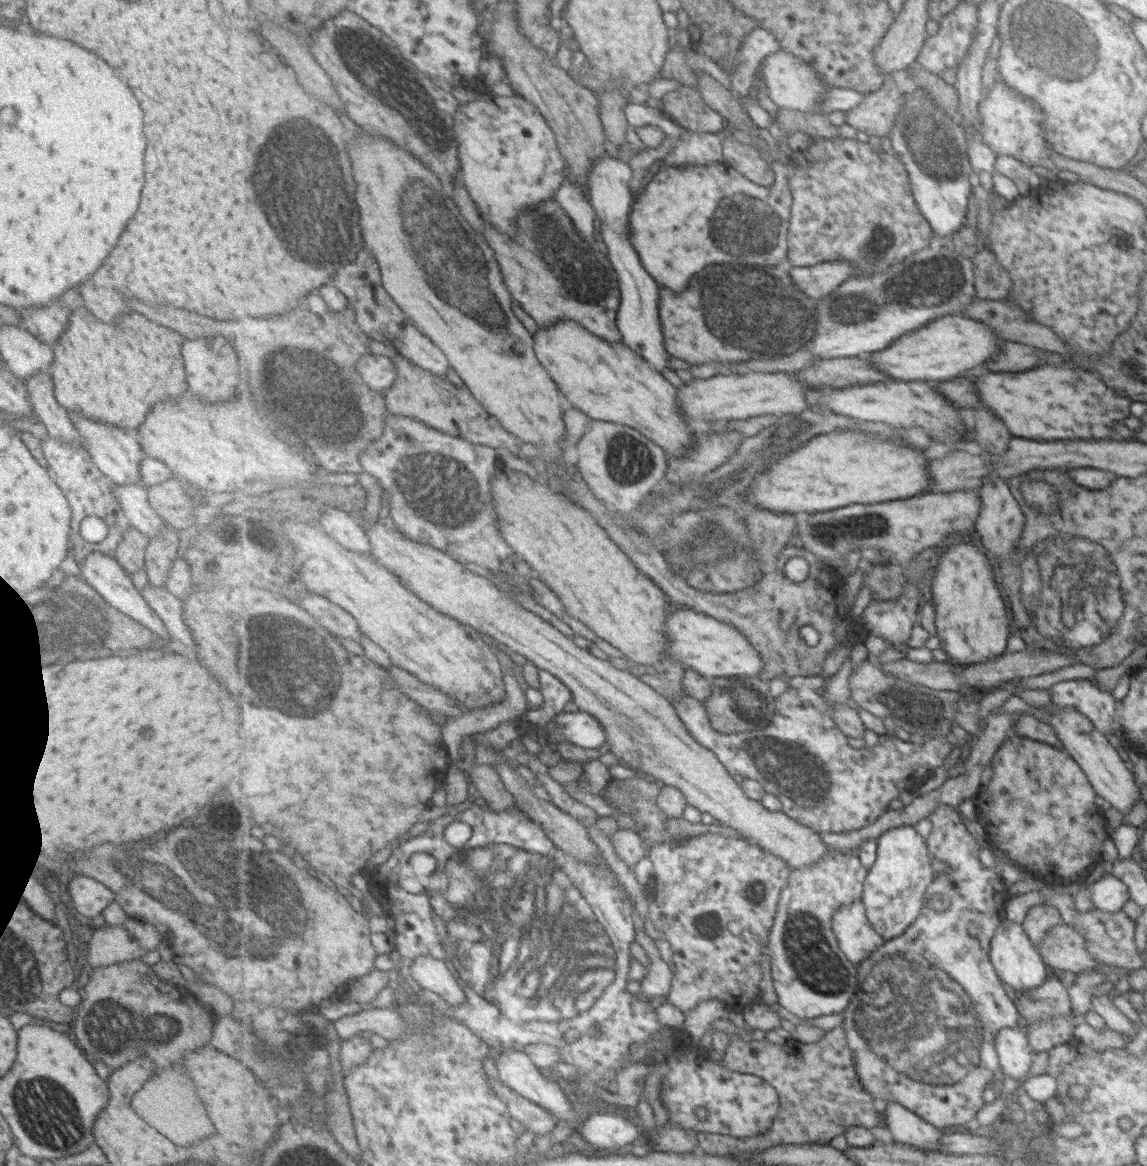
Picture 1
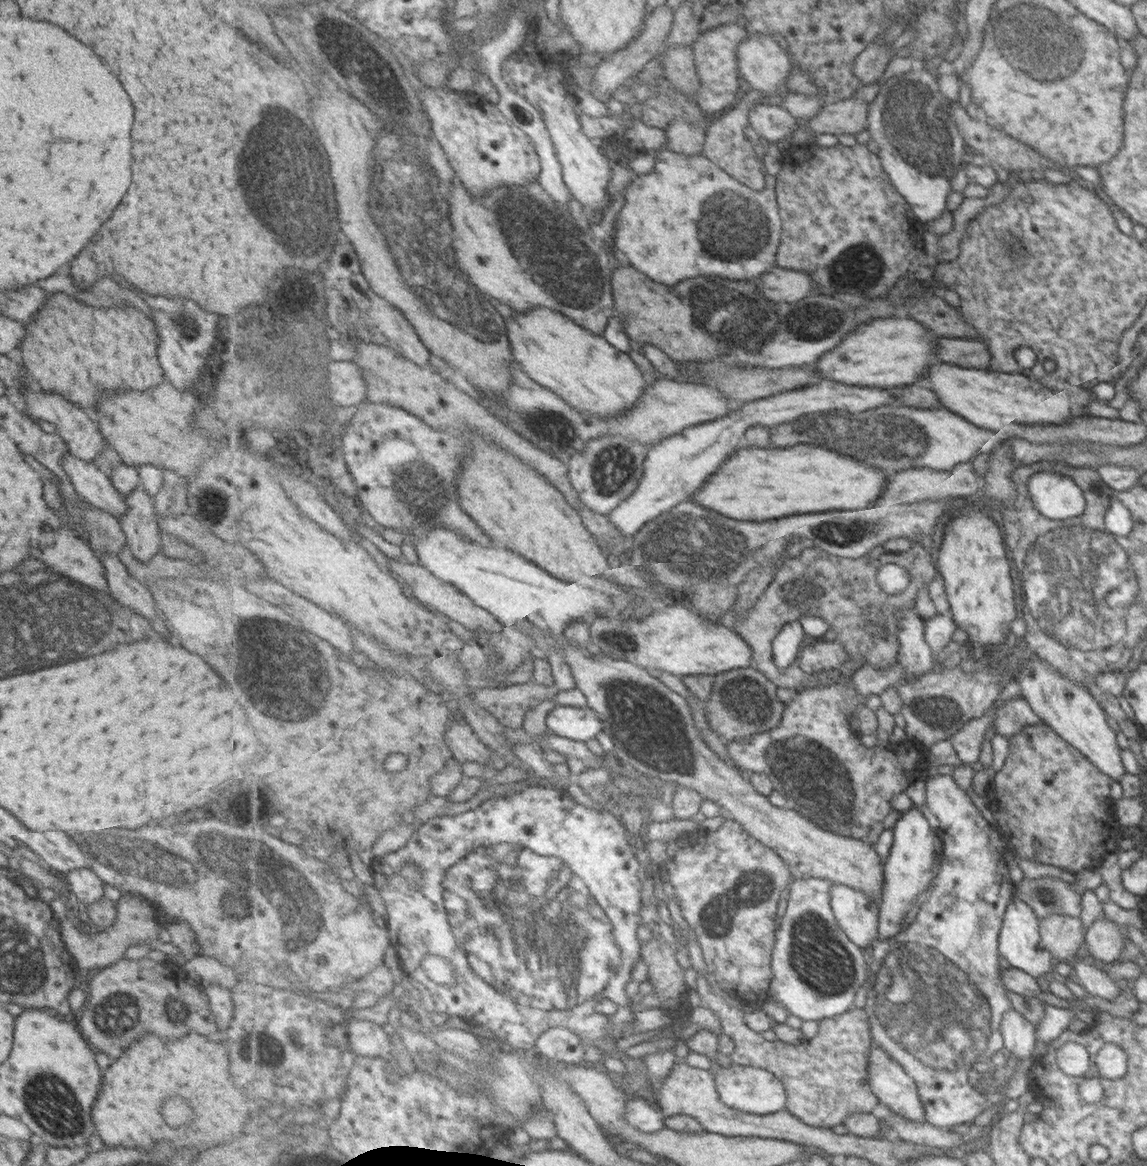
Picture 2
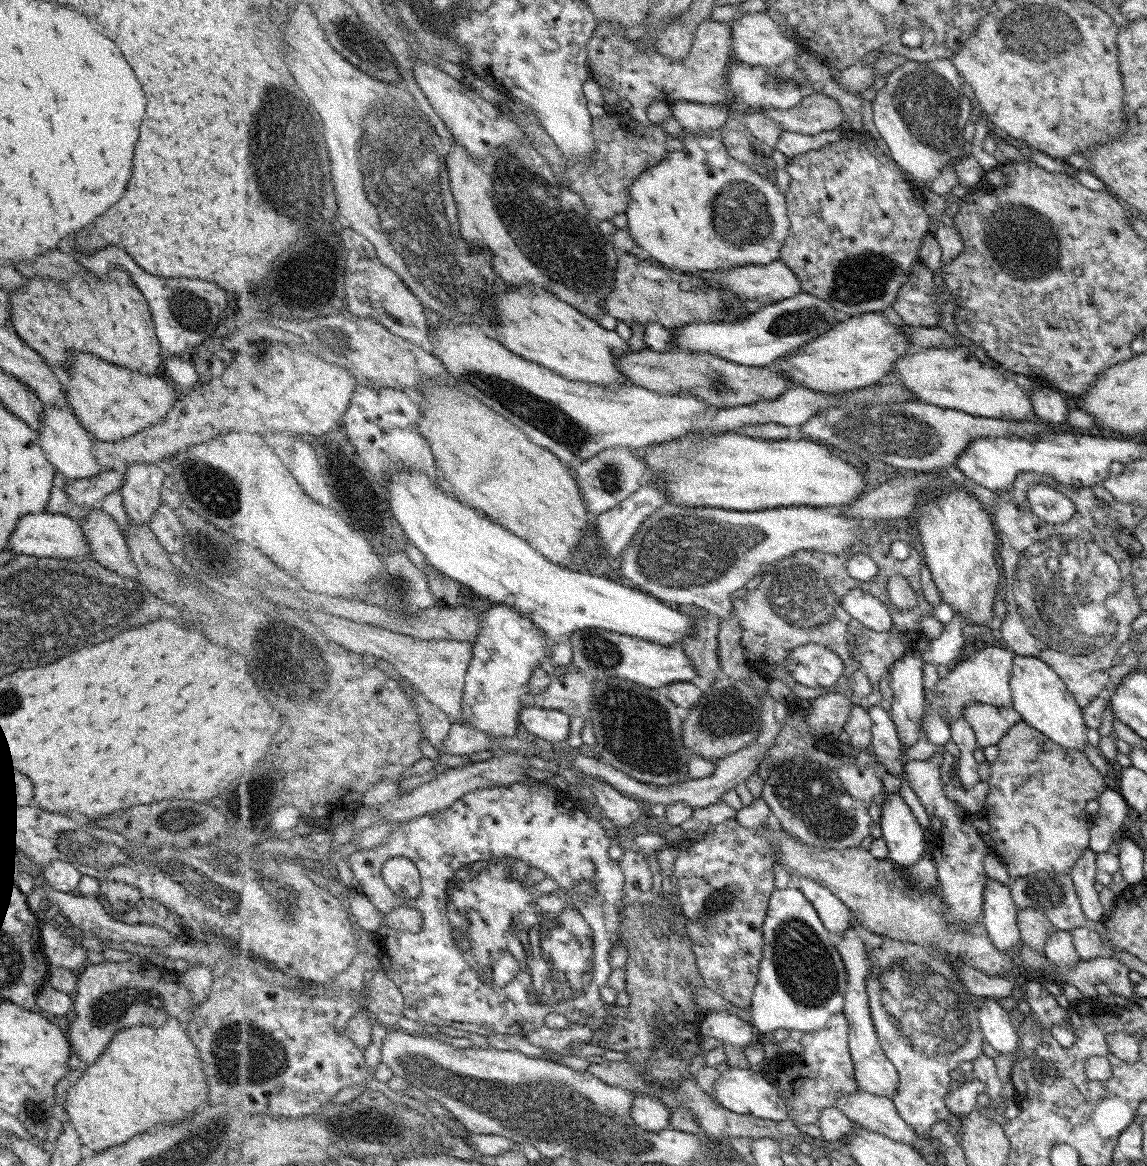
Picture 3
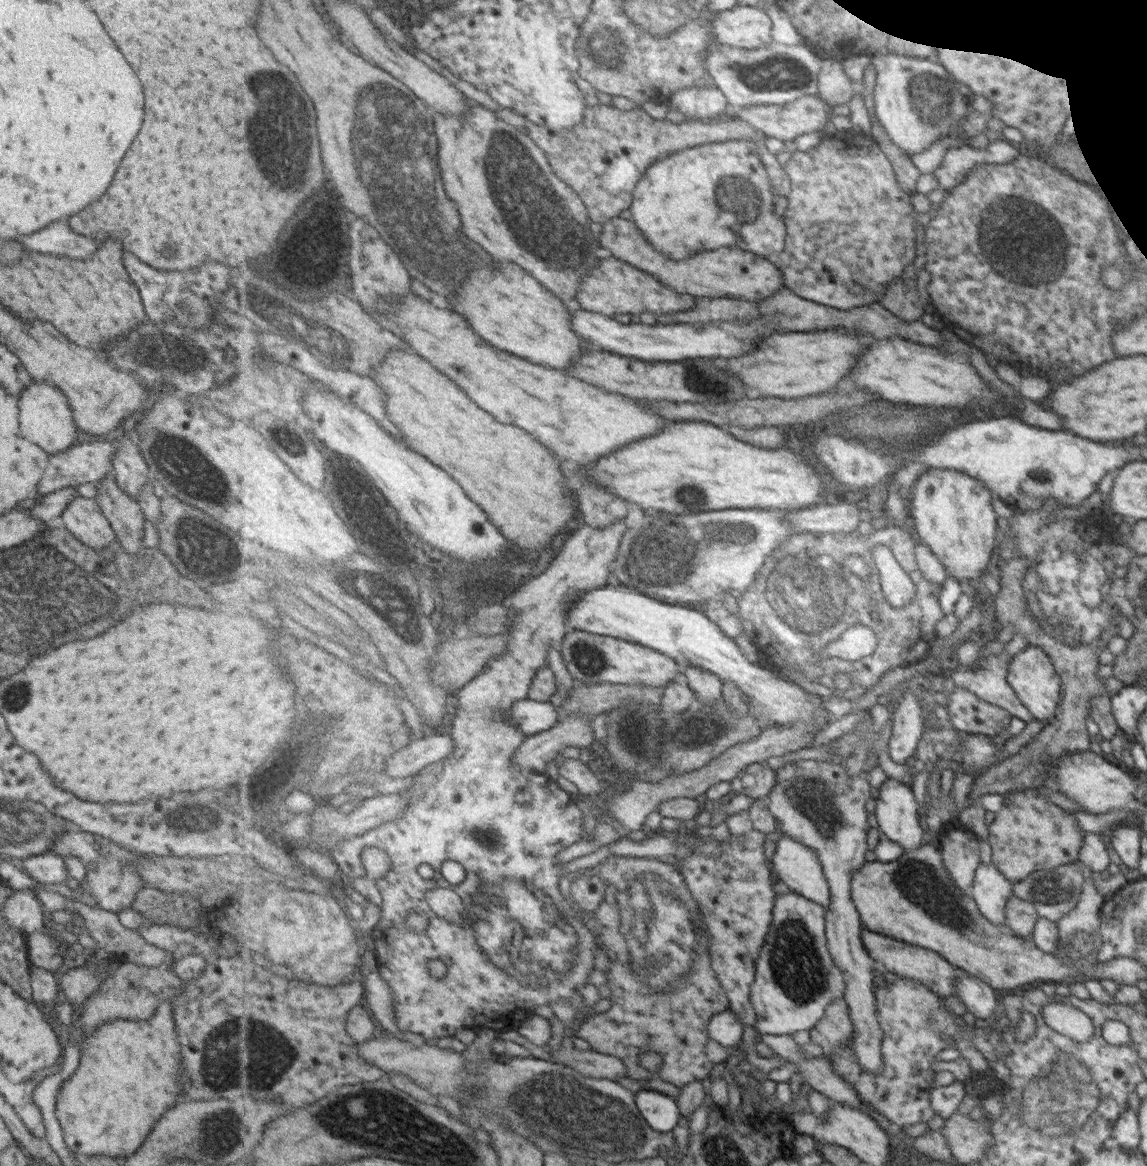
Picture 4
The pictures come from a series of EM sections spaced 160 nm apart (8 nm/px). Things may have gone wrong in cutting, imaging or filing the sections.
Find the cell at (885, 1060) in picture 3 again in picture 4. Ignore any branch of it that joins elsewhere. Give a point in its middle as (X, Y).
(818, 802)

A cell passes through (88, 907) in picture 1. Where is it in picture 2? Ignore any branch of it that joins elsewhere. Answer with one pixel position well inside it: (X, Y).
(87, 887)

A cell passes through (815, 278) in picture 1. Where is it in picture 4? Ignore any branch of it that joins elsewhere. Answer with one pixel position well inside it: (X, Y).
(734, 272)

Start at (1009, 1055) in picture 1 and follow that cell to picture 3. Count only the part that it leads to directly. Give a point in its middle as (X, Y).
(993, 1020)

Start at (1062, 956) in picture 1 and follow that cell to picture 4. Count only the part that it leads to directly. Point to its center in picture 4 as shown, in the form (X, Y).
(1020, 916)

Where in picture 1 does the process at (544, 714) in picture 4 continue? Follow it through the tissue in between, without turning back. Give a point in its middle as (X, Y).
(580, 728)

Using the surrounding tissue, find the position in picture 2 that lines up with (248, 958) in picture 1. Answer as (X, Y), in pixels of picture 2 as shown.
(259, 953)

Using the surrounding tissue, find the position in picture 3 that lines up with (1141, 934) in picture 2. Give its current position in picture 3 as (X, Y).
(1130, 939)

